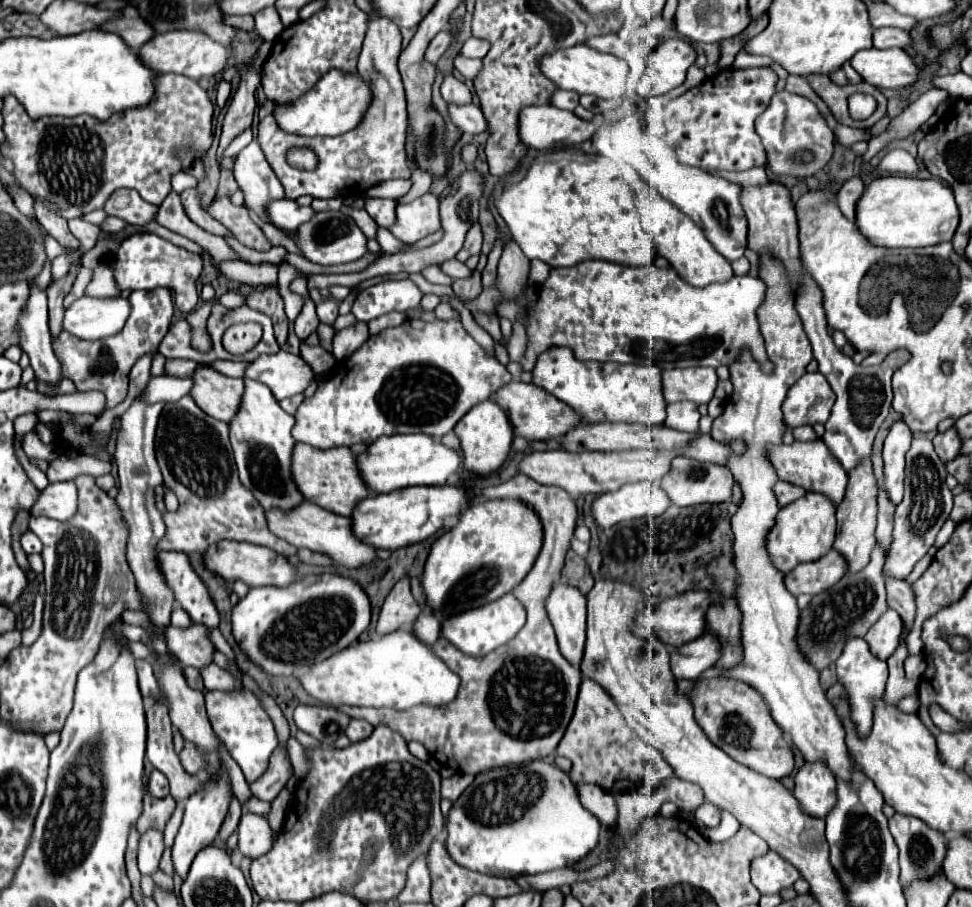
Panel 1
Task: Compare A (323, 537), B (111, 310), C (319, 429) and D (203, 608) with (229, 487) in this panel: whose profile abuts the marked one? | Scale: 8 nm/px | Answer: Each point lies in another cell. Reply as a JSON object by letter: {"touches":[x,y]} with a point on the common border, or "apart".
{"A":{"touches":[276,533]},"B":"apart","C":"apart","D":{"touches":[174,551]}}

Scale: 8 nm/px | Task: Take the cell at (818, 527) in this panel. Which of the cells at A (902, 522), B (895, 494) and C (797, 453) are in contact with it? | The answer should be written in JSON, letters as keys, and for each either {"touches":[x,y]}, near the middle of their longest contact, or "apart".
{"A":"apart","B":"apart","C":{"touches":[824,496]}}

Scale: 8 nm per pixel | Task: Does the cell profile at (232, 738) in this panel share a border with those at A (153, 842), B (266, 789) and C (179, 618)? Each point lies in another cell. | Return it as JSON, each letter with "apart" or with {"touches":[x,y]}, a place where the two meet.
{"A":"apart","B":{"touches":[267,766]},"C":"apart"}

